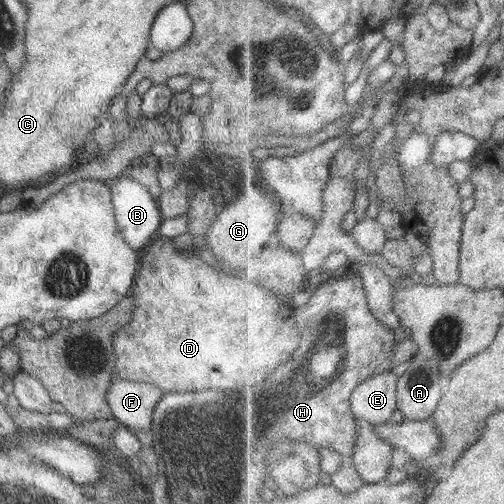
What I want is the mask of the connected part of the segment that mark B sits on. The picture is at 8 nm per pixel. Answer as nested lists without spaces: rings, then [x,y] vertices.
[[[119,176],[109,182],[109,185],[117,227],[121,231],[122,237],[133,249],[145,249],[158,237],[158,230],[164,219],[156,204],[156,198],[148,192],[146,185],[134,182],[132,178],[120,178]]]

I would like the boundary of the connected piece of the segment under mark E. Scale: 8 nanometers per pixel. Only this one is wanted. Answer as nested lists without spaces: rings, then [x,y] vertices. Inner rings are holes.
[[[384,372],[379,375],[374,375],[372,378],[362,383],[354,392],[353,409],[356,414],[356,422],[358,426],[384,425],[385,423],[393,422],[393,416],[399,409],[399,380],[398,374],[392,372]]]

